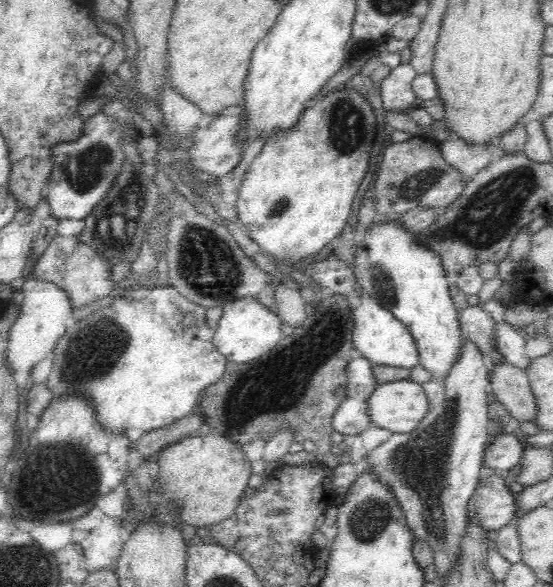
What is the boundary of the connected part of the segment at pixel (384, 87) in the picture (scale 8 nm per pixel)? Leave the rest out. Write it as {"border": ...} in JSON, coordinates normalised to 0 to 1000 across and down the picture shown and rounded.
{"border":[[[720,111],[684,141],[689,186],[694,191],[736,191],[750,182],[743,138],[754,124],[745,112]]]}

